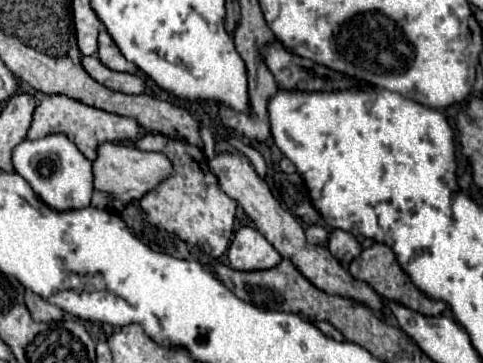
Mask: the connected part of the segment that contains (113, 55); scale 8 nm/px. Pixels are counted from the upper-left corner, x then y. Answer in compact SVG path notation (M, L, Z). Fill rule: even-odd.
M101 26L101 32L99 32L99 50L97 50L97 56L99 60L107 66L107 68L113 68L117 72L131 72L135 74L137 72L137 66L127 62L125 56L119 52L119 48L115 46L115 42L111 40L111 36L107 34L105 26Z

